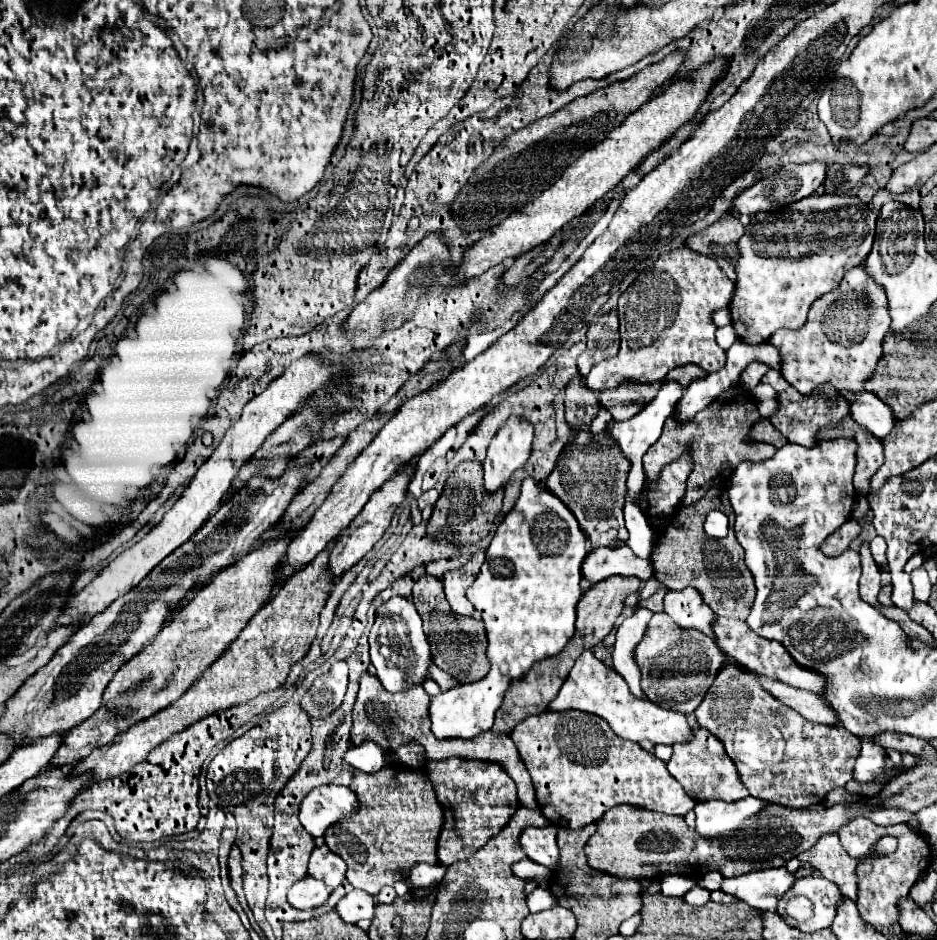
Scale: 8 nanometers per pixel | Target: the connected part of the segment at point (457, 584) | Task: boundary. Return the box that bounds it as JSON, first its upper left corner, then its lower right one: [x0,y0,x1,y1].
[443,551,485,617]

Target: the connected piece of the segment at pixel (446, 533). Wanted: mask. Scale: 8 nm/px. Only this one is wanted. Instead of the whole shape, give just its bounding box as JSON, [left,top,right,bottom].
[427,461,503,545]

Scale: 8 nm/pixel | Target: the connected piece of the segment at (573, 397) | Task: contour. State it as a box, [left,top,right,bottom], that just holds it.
[565,373,601,429]

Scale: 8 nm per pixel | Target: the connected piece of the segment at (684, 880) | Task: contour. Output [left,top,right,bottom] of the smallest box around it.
[660,874,691,896]

